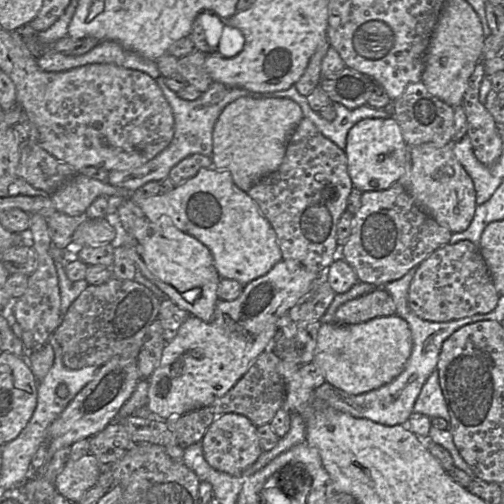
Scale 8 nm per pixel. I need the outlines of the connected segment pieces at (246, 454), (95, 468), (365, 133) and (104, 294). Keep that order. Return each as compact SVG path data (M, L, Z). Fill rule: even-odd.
M226 413L217 417L206 430L201 446L207 463L213 469L231 476L241 475L263 452L257 427L247 417L236 413Z
M92 454L75 461L69 459L56 478L56 490L69 501L78 503L97 482L101 471L102 466Z
M393 117L367 118L348 132L345 154L352 184L361 192L385 190L400 181L405 172L406 143Z
M112 276L102 285L89 285L71 304L53 338L62 350L63 364L72 370L100 367L115 356L137 359L150 325L158 318L161 300L134 280Z

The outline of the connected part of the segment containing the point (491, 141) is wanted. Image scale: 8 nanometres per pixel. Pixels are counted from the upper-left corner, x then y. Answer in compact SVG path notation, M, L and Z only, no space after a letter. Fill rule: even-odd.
M479 62L469 78L462 105L473 152L482 164L492 166L501 156L502 139L500 126L479 100L480 85L485 76L484 64Z

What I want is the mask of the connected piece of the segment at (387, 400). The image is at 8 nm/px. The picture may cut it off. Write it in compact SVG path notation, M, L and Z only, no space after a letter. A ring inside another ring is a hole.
M413 267L400 279L388 282L383 286L396 305L396 314L394 315L405 319L411 330L413 347L404 370L391 382L359 395L348 394L325 381L314 390L314 398L320 403L320 406L329 406L351 416L369 419L387 426L407 424L409 417L415 413L413 411L414 404L423 385L437 368L443 342L460 327L479 321L478 315L448 322L427 321L417 316L408 306L408 290L416 270L417 267Z

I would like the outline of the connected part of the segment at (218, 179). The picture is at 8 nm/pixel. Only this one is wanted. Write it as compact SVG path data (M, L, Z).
M200 168L193 178L170 192L136 204L150 222L171 221L203 243L212 253L221 279L236 280L245 286L283 260L275 230L254 200L234 183L228 170Z

